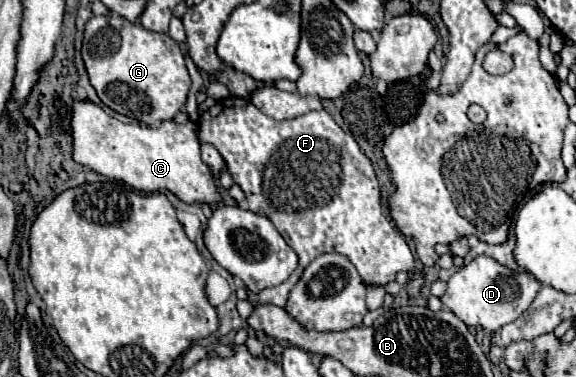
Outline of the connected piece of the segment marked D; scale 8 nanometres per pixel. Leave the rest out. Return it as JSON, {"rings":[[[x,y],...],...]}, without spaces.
{"rings":[[[477,255],[471,263],[463,265],[449,277],[447,291],[441,297],[441,301],[461,321],[465,321],[465,325],[481,325],[485,331],[497,331],[499,327],[515,321],[531,305],[539,289],[541,283],[529,273],[511,271],[509,267],[501,265],[499,261],[487,255]]]}

